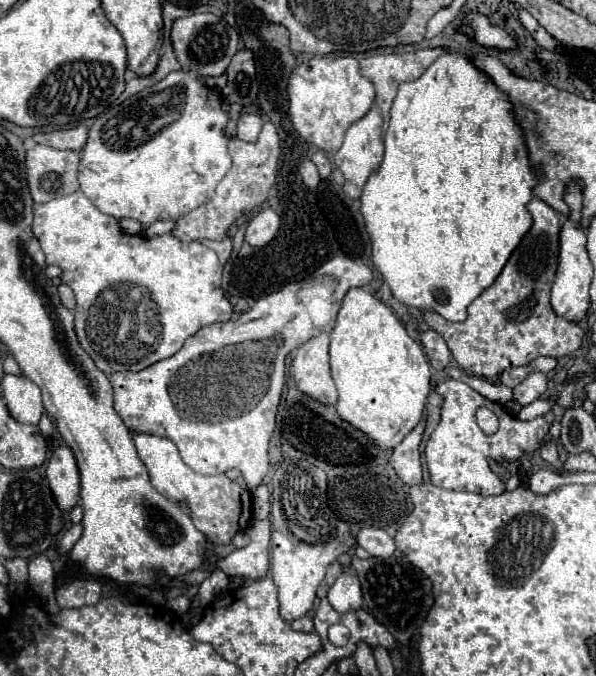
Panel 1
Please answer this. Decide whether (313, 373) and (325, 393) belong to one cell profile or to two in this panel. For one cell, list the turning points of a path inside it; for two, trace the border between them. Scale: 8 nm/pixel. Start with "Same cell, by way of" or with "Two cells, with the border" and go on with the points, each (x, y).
Same cell, by way of (319, 382)

